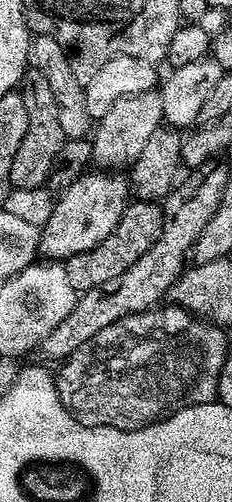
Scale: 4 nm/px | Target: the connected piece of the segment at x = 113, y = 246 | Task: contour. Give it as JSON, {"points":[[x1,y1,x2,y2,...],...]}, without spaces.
{"points":[[130,201,121,213,119,224,115,224,115,232,111,232,107,240,95,244,95,248,87,252,64,259,63,265,67,280,71,280,71,288,78,292,101,290,108,282,115,281,123,272,127,272,127,268,131,268,131,264,135,264,135,260,139,260,139,256,143,256,143,252,151,248,151,244,155,244,162,228,163,210,158,203]]}

